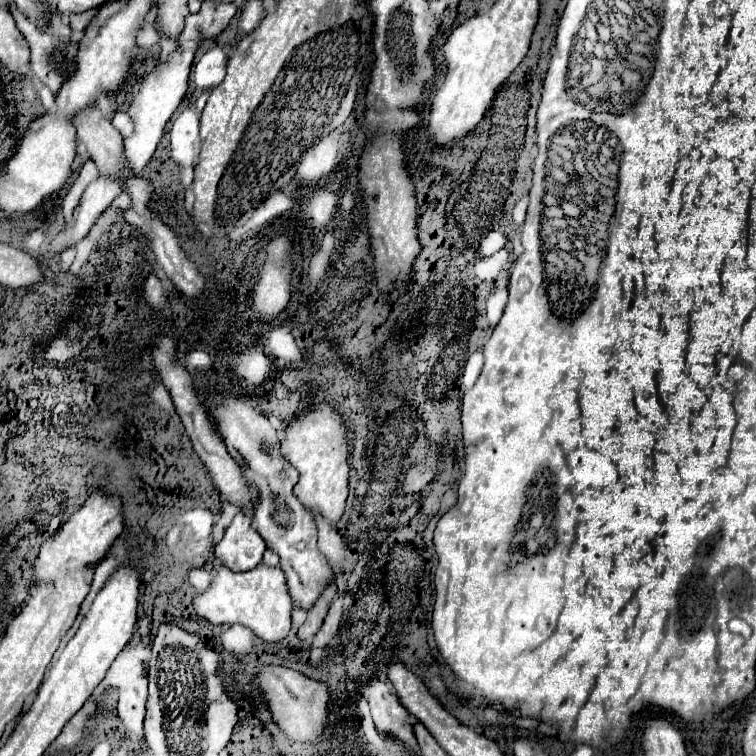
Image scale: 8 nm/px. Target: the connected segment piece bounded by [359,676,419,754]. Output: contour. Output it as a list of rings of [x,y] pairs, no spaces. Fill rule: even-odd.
[[[377,676],[363,680],[359,684],[359,694],[369,702],[371,716],[377,726],[377,732],[391,732],[403,744],[407,744],[415,754],[419,754],[419,746],[413,736],[413,726],[407,724],[409,712],[403,708],[399,698],[391,692],[391,688],[381,682]]]

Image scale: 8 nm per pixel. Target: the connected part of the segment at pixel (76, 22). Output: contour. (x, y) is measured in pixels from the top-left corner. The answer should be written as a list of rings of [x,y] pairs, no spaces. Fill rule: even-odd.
[[[87,10],[83,14],[71,14],[69,24],[73,30],[85,30],[85,26],[91,22],[91,18],[97,14],[97,10]]]

